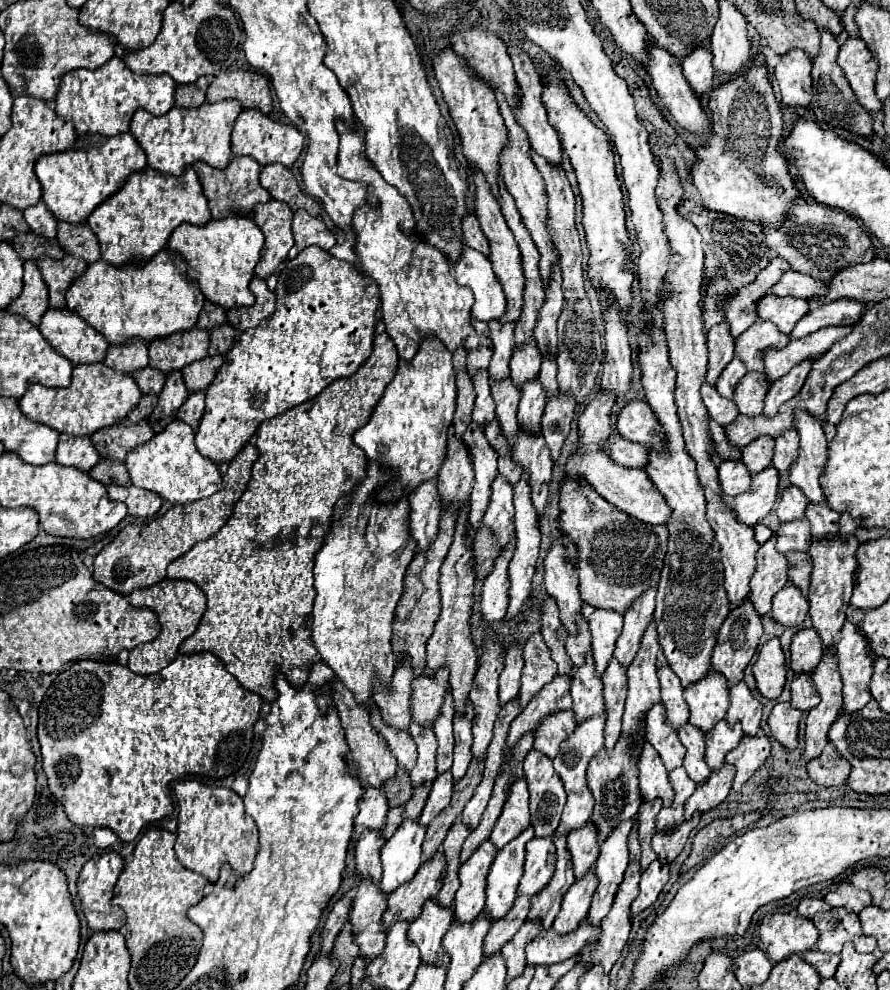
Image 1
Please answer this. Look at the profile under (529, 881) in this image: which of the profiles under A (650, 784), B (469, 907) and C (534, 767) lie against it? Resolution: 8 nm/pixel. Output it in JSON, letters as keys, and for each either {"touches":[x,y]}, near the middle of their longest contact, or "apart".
{"A":"apart","B":"apart","C":{"touches":[543,837]}}

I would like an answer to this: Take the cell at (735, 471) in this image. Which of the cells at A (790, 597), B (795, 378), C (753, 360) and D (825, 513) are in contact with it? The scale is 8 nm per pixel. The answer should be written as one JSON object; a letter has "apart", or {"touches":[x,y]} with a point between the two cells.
{"A":"apart","B":"apart","C":"apart","D":"apart"}

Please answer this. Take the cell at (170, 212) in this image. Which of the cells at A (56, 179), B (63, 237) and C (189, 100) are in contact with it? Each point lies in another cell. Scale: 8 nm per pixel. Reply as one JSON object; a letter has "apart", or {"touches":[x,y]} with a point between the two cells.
{"A":{"touches":[114,191]},"B":{"touches":[95,237]},"C":"apart"}

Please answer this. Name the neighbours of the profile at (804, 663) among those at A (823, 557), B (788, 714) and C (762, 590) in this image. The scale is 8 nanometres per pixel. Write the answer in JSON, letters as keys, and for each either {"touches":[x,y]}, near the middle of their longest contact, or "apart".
{"A":{"touches":[820,636]},"B":"apart","C":"apart"}

